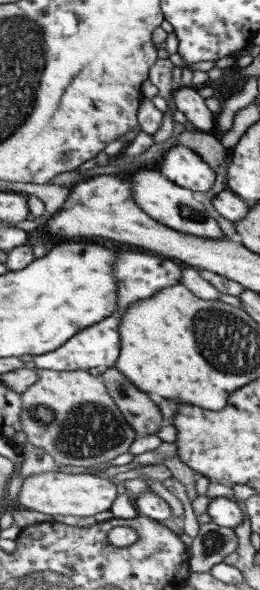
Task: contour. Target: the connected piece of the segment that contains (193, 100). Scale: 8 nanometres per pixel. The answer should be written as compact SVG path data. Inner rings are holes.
M193 86L175 87L171 101L176 110L192 123L195 128L210 131L214 127L216 114L204 106L204 98L197 94Z

